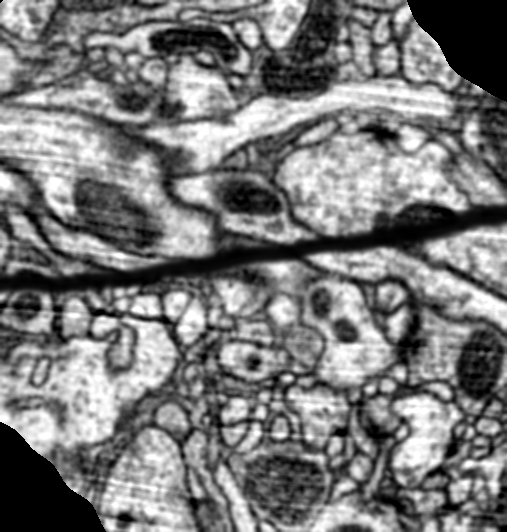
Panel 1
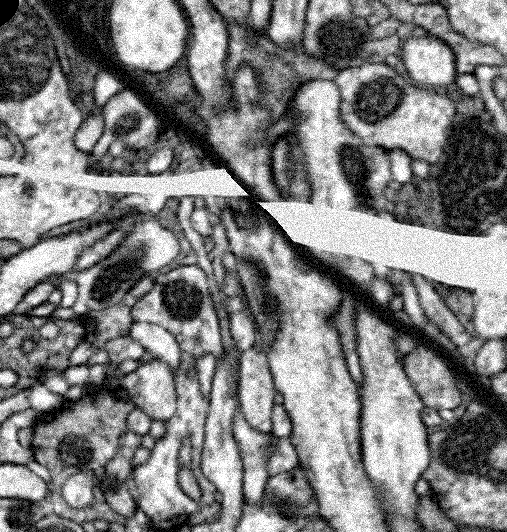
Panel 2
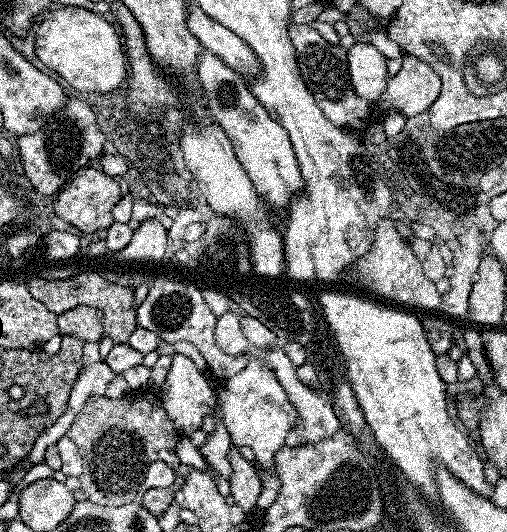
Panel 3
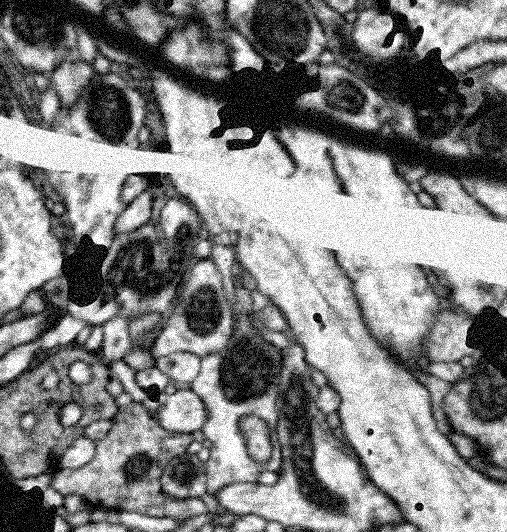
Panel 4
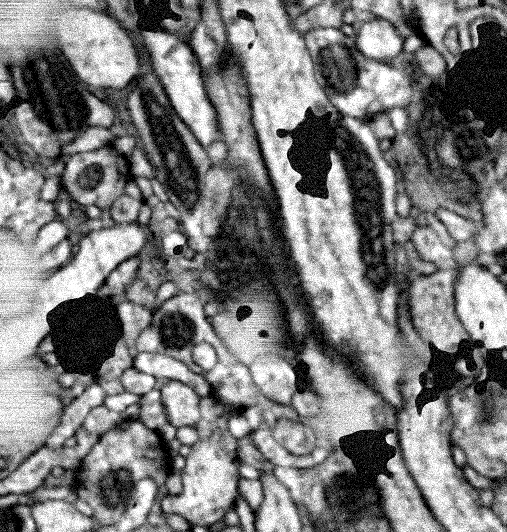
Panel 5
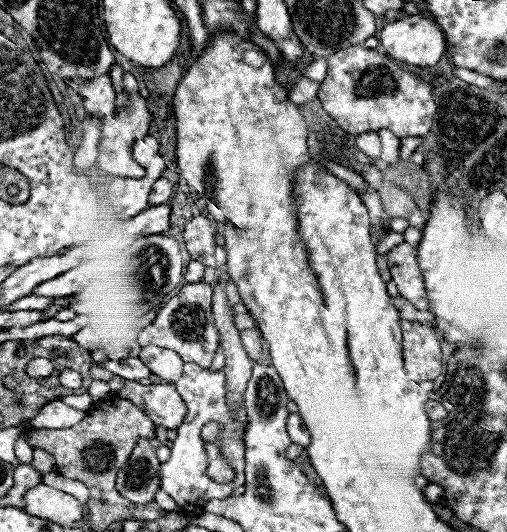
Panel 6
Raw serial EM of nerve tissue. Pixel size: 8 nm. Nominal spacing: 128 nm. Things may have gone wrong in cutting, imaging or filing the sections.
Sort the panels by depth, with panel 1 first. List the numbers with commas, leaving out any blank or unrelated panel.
1, 3, 5, 2, 6, 4

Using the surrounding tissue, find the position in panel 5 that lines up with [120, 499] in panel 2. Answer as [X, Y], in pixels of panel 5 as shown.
[170, 506]

